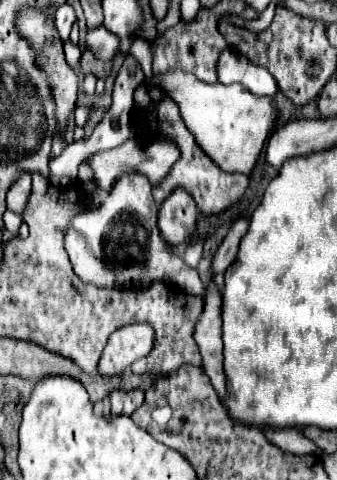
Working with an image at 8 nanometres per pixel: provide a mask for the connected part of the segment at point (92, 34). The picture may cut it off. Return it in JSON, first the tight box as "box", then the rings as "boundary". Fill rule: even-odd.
{"box":[86,25,120,61],"boundary":[[[100,25],[94,31],[88,31],[86,43],[88,43],[88,49],[92,49],[96,57],[104,61],[110,61],[120,49],[120,39],[116,39],[116,33],[110,33],[108,29],[104,29],[104,25]]]}

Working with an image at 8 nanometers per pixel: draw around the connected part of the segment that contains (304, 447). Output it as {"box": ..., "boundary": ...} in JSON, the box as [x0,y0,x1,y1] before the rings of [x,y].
{"box":[266,429,318,455],"boundary":[[[274,429],[272,433],[266,431],[266,437],[270,441],[274,441],[274,445],[278,445],[280,449],[290,451],[290,453],[298,453],[298,455],[318,453],[316,443],[312,439],[308,439],[300,429]]]}

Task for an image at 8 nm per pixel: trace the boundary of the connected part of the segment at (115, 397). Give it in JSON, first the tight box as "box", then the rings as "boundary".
{"box":[110,391,144,415],"boundary":[[[132,391],[132,393],[110,393],[112,401],[112,413],[116,415],[132,415],[132,411],[144,401],[144,391]]]}

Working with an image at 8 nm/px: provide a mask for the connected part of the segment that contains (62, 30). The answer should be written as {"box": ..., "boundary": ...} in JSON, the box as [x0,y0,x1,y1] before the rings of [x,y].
{"box":[54,3,76,41],"boundary":[[[64,3],[62,7],[58,7],[54,23],[56,23],[56,29],[58,29],[58,33],[60,33],[60,37],[62,37],[64,41],[68,39],[74,21],[76,21],[76,13],[74,13],[74,9],[72,9],[68,3]]]}

